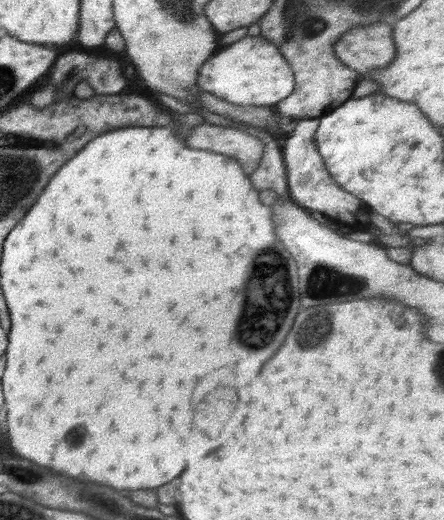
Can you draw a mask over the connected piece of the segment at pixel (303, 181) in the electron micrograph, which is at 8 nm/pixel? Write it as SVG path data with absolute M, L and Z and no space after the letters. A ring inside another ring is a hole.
M318 118L300 119L287 137L282 151L286 166L286 181L290 198L305 210L317 211L335 222L352 227L355 231L365 231L371 226L369 208L360 198L343 190L332 178L325 166L323 157L317 152L314 141L315 131L319 126Z

